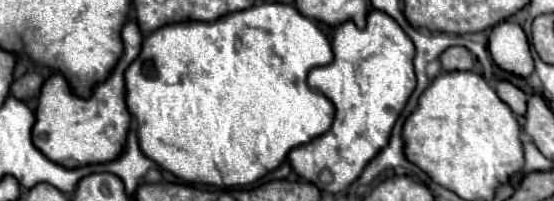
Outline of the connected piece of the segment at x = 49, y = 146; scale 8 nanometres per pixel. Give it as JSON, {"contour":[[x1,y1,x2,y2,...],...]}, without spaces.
{"contour":[[127,23,121,31,123,39,123,55,117,67,109,73,109,77,97,83,87,99,75,95,69,81,61,73,53,73,39,95,39,105,35,109,35,125,33,125,33,143,35,147,53,163,61,163,63,167,83,167,89,163,107,163,117,159,123,151,127,129,129,129,129,111,125,107,125,81,123,73,129,63,141,51,141,31,137,23]]}

